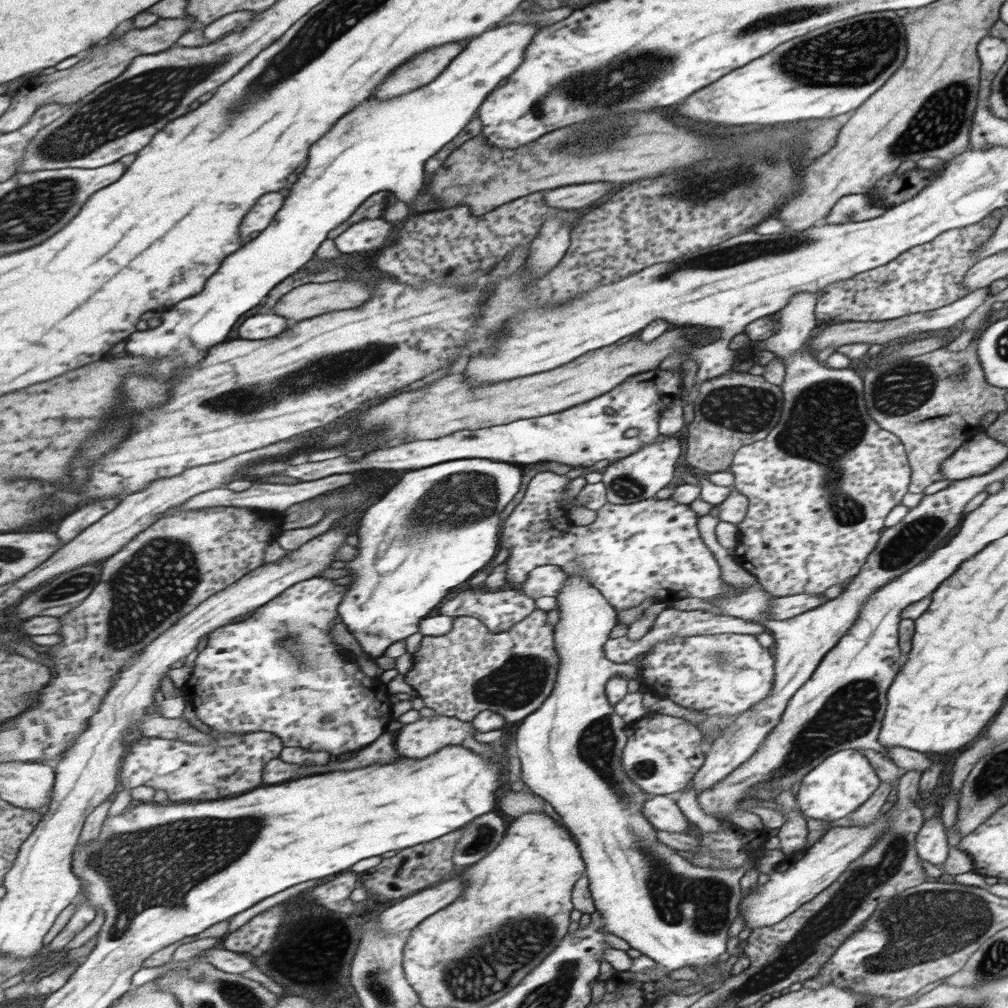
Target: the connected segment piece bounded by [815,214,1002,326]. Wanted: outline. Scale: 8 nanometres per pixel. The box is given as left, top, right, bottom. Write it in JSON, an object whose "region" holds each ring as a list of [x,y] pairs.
{"region":[[[987,215],[970,227],[943,232],[930,243],[912,247],[884,266],[831,284],[818,295],[815,306],[818,325],[846,321],[888,322],[914,313],[935,311],[944,305],[955,303],[972,292],[967,286],[963,286],[964,275],[978,262],[979,248],[994,236],[1000,219],[1002,217]]]}

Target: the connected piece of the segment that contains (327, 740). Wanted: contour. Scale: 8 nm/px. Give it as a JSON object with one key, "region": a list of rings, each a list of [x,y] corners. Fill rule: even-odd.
{"region":[[[312,578],[290,587],[278,599],[256,610],[248,619],[213,632],[206,648],[196,659],[197,666],[193,674],[182,687],[183,695],[194,706],[198,718],[213,731],[234,734],[274,732],[284,738],[286,746],[300,746],[314,752],[324,750],[336,756],[356,752],[378,740],[392,718],[386,686],[374,686],[376,680],[360,672],[360,664],[354,662],[354,658],[346,654],[340,642],[336,642],[332,636],[332,628],[341,617],[340,605],[350,591],[350,585],[338,584],[337,579]],[[336,726],[340,732],[334,730]],[[346,726],[358,732],[346,732]]]}

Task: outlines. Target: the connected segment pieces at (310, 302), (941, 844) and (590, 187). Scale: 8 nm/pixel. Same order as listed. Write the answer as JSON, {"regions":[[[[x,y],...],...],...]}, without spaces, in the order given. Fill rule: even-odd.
{"regions":[[[[328,281],[299,286],[283,296],[274,314],[308,320],[334,310],[358,308],[366,302],[366,283],[362,281]]],[[[940,813],[930,817],[923,824],[918,838],[919,855],[922,860],[928,860],[930,864],[941,867],[948,858],[949,848],[944,823]]],[[[590,182],[554,188],[552,192],[544,192],[544,196],[548,196],[548,204],[552,204],[552,208],[572,210],[598,202],[598,198],[604,198],[611,189],[610,182]]]]}

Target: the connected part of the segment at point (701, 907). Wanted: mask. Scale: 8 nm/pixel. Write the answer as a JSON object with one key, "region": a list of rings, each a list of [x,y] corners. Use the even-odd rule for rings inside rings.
{"region":[[[576,572],[567,574],[565,585],[554,597],[561,616],[555,624],[555,648],[561,663],[555,690],[538,711],[516,727],[522,782],[526,789],[550,802],[577,838],[587,864],[588,890],[595,910],[606,922],[605,931],[624,939],[632,948],[666,968],[678,970],[682,966],[694,966],[700,982],[714,991],[730,976],[730,970],[724,968],[722,972],[718,968],[718,958],[726,952],[730,924],[738,918],[738,904],[742,900],[740,878],[753,868],[752,861],[746,860],[740,869],[700,867],[658,839],[658,831],[644,815],[644,806],[653,795],[634,784],[624,769],[622,754],[627,744],[627,722],[616,714],[607,699],[608,681],[616,676],[634,679],[639,669],[628,662],[616,664],[605,655],[606,640],[610,638],[612,626],[616,626],[616,610],[586,576]]]}

